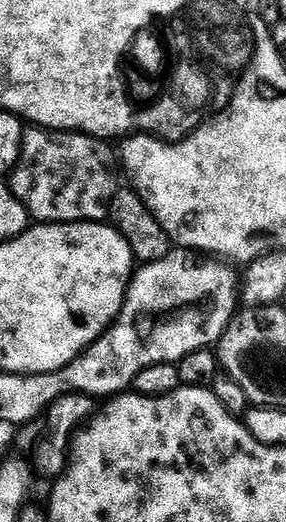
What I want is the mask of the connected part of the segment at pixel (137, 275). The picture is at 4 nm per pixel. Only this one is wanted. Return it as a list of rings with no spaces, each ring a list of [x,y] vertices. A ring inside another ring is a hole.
[[[173,247],[166,255],[166,259],[158,259],[149,265],[141,264],[133,272],[132,280],[128,283],[128,290],[124,296],[124,304],[132,305],[132,313],[136,313],[136,309],[159,309],[162,315],[166,315],[171,311],[176,311],[184,307],[189,300],[200,297],[202,293],[206,293],[211,289],[217,289],[219,284],[224,283],[224,275],[221,269],[216,268],[216,266],[197,266],[195,260],[197,255],[198,253],[195,249]]]

